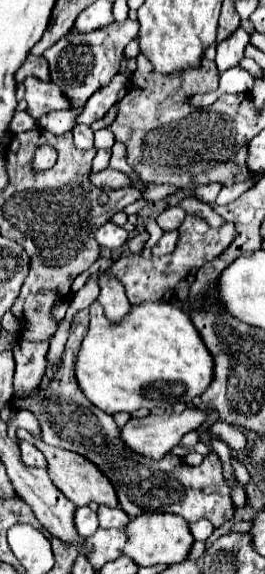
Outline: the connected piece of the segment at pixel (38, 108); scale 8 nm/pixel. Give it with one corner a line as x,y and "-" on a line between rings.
37,77
25,79
25,101
27,101
27,113
33,119
43,117
49,111
69,109
69,101
63,93
59,93
59,87
55,83
41,81

